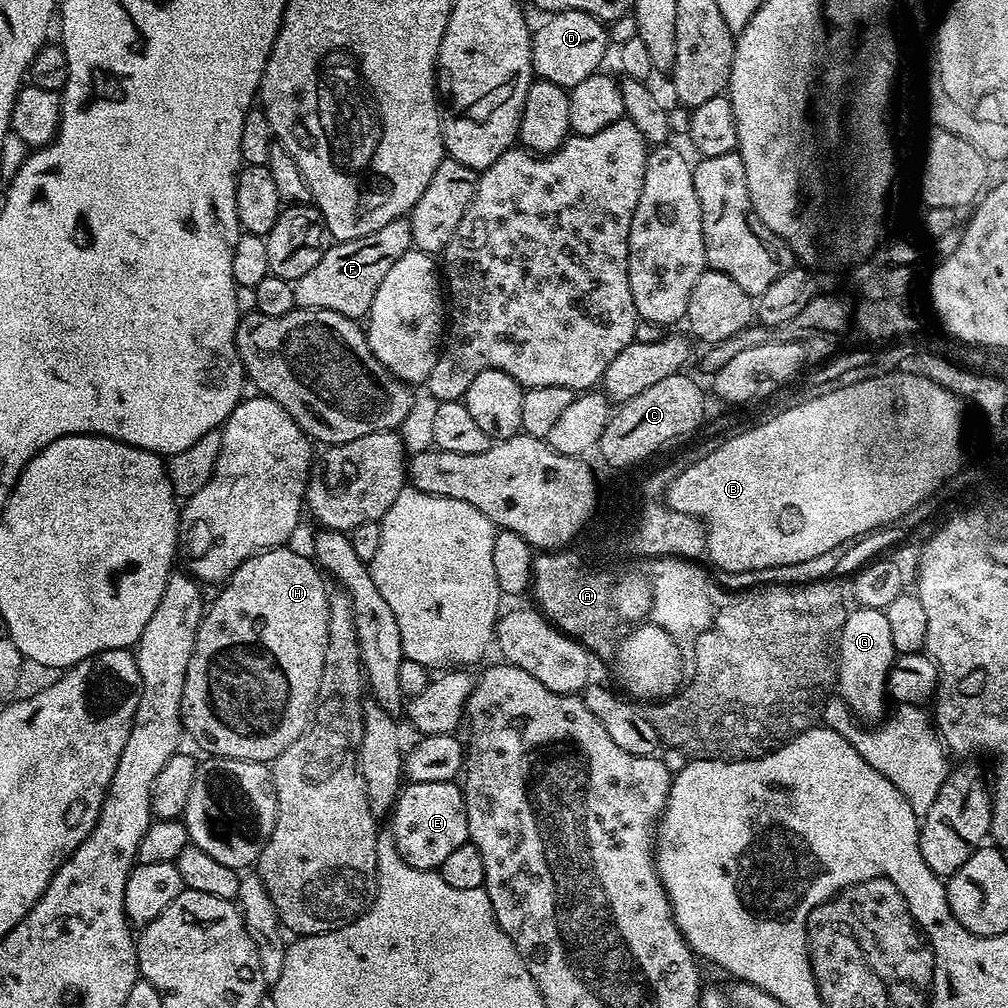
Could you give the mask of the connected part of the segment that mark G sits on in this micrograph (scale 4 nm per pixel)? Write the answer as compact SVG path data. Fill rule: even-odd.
M853 607L844 617L840 643L836 654L836 682L839 699L847 704L857 721L872 726L885 719L884 700L888 687L888 672L898 653L890 642L890 624L879 608Z

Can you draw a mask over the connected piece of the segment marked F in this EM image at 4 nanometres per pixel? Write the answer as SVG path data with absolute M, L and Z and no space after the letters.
M408 218L386 222L382 230L374 230L374 234L366 234L357 240L333 243L322 254L318 266L292 284L296 307L334 310L353 318L367 317L374 294L378 294L378 286L382 286L382 278L386 278L390 266L412 247L412 221Z

